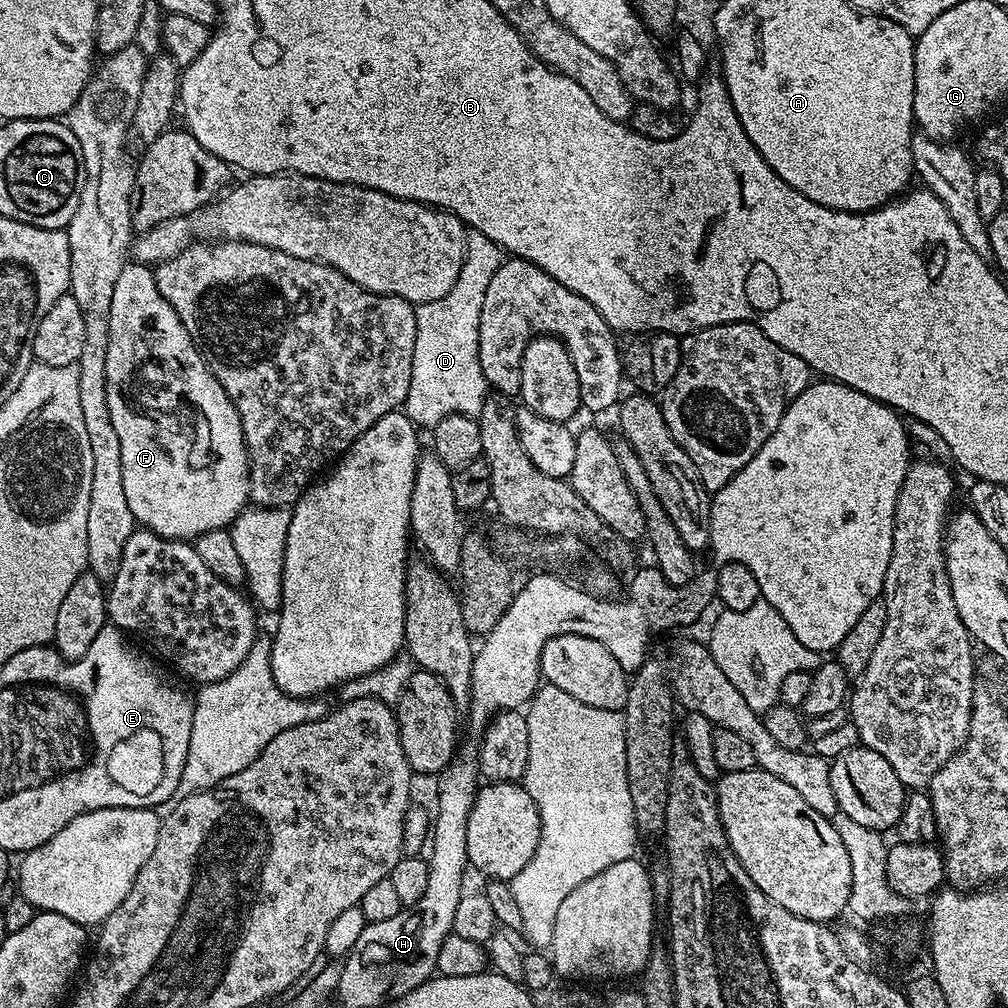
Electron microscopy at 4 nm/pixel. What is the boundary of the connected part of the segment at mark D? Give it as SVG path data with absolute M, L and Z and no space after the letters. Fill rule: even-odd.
M469 231L468 249L462 262L462 270L454 286L444 298L434 302L415 305L418 334L414 338L414 362L412 363L412 381L408 396L404 399L403 411L410 417L413 424L421 429L431 430L442 418L450 414L462 414L473 418L479 417L482 406L489 393L489 386L482 374L482 362L478 362L478 322L482 318L482 301L486 299L486 290L490 287L490 278L498 274L504 265L506 253L493 240L486 238L486 234Z

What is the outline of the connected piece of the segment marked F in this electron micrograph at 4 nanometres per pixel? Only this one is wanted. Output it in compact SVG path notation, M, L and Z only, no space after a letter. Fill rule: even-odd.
M125 263L122 274L118 274L118 282L114 282L114 299L110 302L110 346L106 346L106 406L110 406L110 422L114 422L114 431L118 434L118 443L122 450L122 486L126 489L126 502L137 525L171 540L192 542L210 530L227 529L232 521L249 507L248 451L238 410L226 390L222 390L218 378L213 376L208 368L204 355L190 338L186 326L182 326L174 306L170 306L166 298L162 298L156 285L156 273L146 264Z

